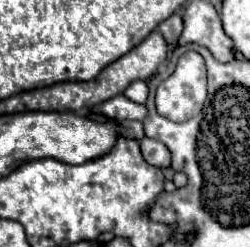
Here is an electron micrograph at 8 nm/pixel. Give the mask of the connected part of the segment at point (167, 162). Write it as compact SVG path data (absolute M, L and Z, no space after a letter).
M143 137L141 139L141 153L143 153L145 161L149 161L155 167L171 167L171 151L161 141Z

